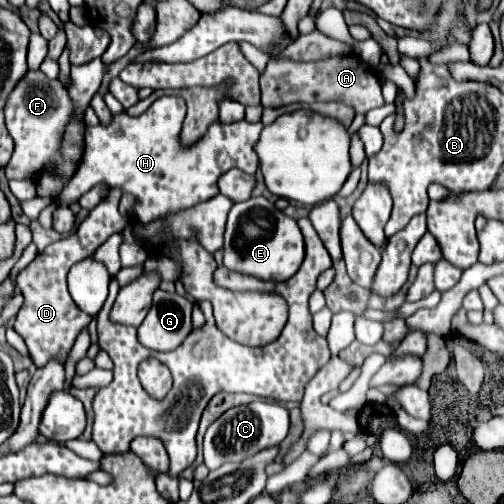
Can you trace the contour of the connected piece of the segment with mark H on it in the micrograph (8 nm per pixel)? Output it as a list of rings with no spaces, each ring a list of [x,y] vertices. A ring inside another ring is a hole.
[[[162,96],[138,118],[122,112],[116,114],[108,126],[98,124],[88,128],[82,164],[56,196],[58,206],[70,206],[92,186],[104,182],[110,188],[120,188],[122,194],[130,194],[134,198],[134,222],[138,226],[148,226],[148,222],[164,220],[170,214],[178,214],[180,210],[214,198],[218,194],[218,178],[230,168],[240,168],[250,174],[258,170],[254,146],[264,128],[262,122],[214,122],[198,142],[182,146],[182,120],[184,100],[178,96]]]

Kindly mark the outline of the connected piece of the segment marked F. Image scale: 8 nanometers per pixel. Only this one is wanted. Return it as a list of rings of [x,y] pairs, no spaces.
[[[28,70],[24,78],[18,80],[4,106],[6,128],[14,140],[14,154],[6,164],[8,180],[34,180],[38,182],[46,172],[50,172],[56,162],[62,160],[60,142],[70,118],[74,116],[74,104],[68,90],[60,80],[50,80],[40,70]]]

